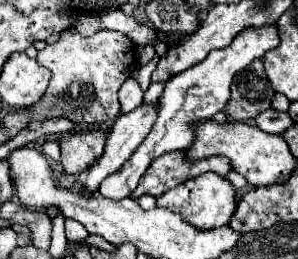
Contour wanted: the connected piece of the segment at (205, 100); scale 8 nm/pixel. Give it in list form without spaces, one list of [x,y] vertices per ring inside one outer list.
[[[261,26],[257,30],[243,30],[237,38],[233,38],[233,42],[227,48],[211,50],[203,62],[169,78],[169,82],[165,82],[163,94],[157,100],[157,106],[159,106],[157,120],[151,132],[141,142],[141,146],[133,152],[133,156],[121,166],[121,170],[117,170],[115,174],[107,176],[101,182],[99,192],[111,200],[123,200],[131,196],[131,192],[139,184],[139,178],[157,156],[165,152],[173,152],[173,150],[187,150],[187,146],[191,146],[195,140],[195,124],[211,120],[219,110],[227,106],[233,76],[239,70],[243,70],[247,64],[251,64],[255,58],[263,58],[265,52],[275,48],[277,44],[279,44],[277,26]]]

